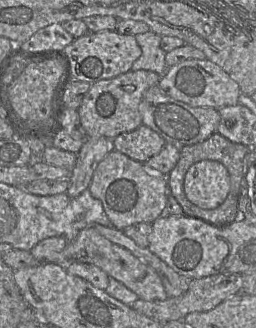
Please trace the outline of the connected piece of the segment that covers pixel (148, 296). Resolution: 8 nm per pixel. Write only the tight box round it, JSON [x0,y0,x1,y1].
[55,226,168,300]

